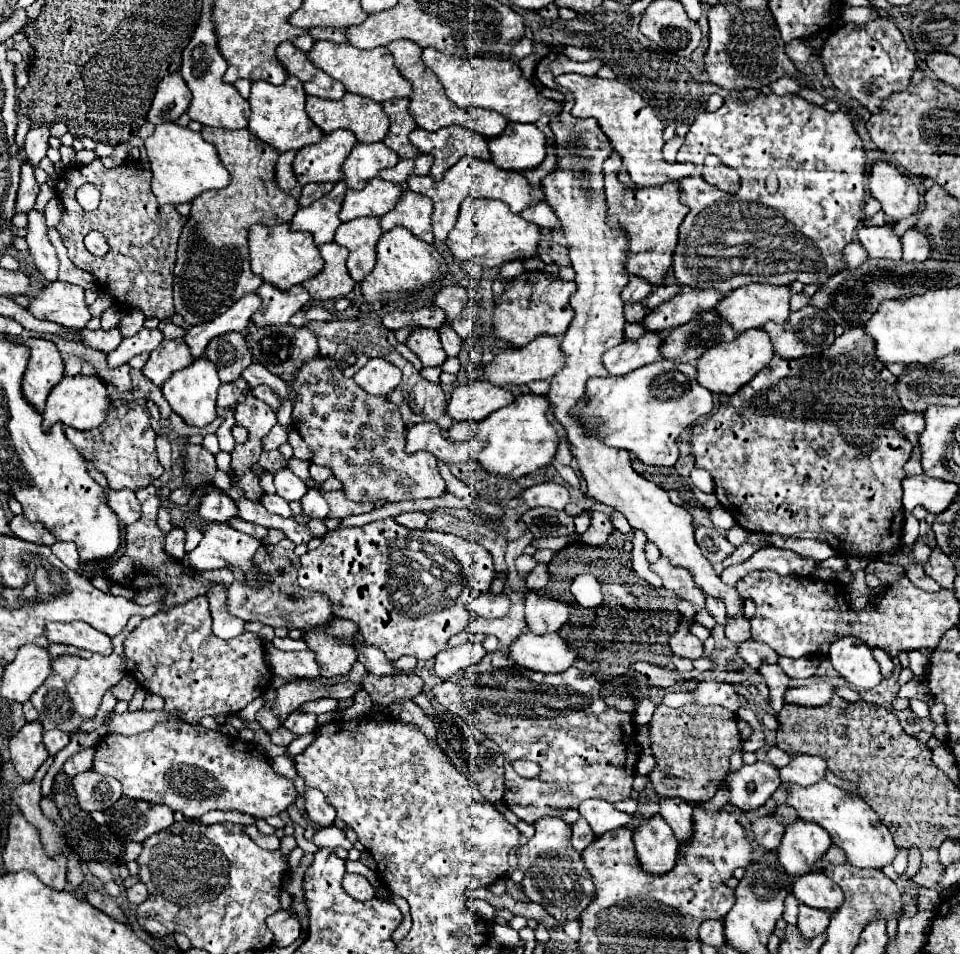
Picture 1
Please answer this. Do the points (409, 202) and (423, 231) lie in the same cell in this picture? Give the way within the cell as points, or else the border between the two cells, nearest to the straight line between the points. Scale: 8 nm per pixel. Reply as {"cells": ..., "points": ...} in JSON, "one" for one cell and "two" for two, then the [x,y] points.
{"cells":"one","points":[[418,225]]}

